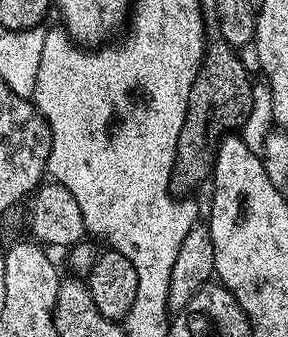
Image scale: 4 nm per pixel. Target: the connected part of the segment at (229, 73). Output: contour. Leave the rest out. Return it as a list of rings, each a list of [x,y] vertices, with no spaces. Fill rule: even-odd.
[[[213,36],[205,44],[204,58],[200,64],[200,75],[192,84],[186,119],[178,135],[176,165],[172,169],[171,192],[188,195],[191,189],[207,182],[212,176],[212,166],[216,164],[216,152],[222,138],[239,130],[246,123],[251,109],[251,89],[253,74],[244,66],[239,52],[226,39]]]

